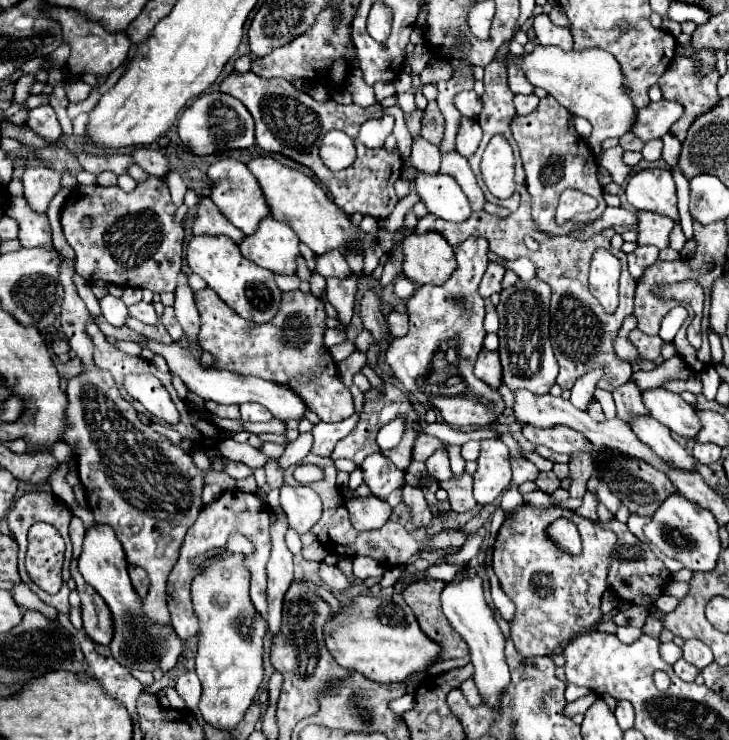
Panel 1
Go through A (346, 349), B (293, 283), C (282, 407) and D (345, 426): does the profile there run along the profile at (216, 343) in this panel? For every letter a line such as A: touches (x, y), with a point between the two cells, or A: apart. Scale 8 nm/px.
A: touches (331, 357)
B: touches (290, 291)
C: touches (265, 380)
D: touches (337, 421)

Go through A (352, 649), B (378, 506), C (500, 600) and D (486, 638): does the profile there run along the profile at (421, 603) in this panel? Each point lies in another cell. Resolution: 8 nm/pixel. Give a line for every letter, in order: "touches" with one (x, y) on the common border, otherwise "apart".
A: touches (421, 627)
B: apart
C: apart
D: touches (450, 622)

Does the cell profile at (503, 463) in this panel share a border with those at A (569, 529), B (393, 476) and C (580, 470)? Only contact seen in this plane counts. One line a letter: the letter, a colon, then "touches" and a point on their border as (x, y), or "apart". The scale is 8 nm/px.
A: apart
B: apart
C: apart

